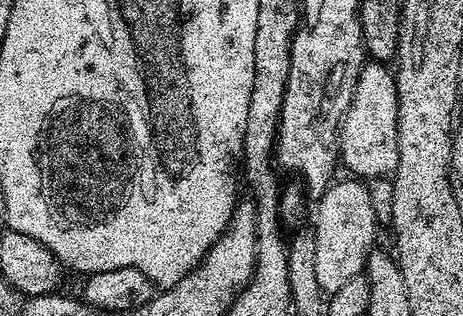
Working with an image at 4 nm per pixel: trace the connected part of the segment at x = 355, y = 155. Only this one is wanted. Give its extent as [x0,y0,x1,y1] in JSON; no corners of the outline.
[338,63,398,178]

